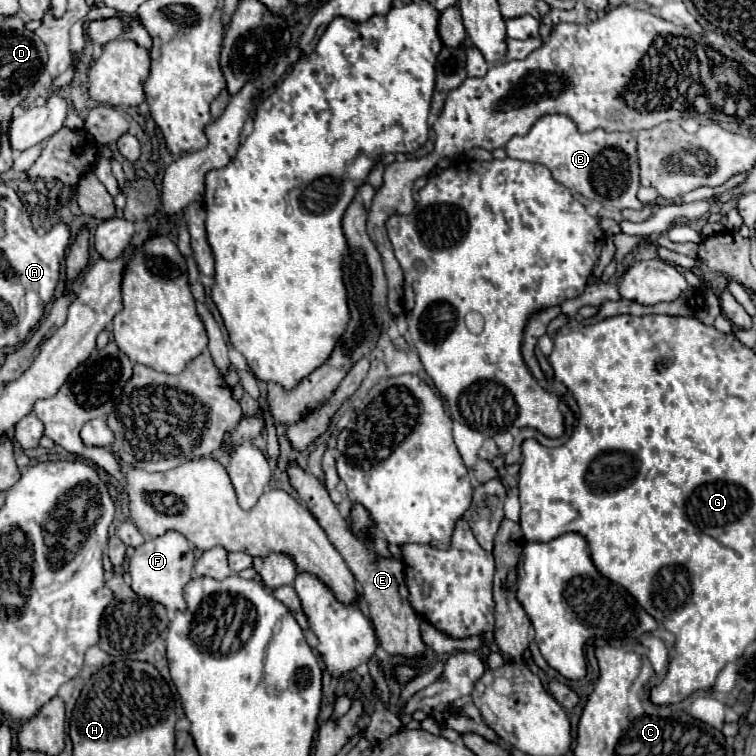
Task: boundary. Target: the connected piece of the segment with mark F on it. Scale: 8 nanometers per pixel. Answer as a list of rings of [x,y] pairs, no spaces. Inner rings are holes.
[[[173,530],[165,532],[163,536],[147,540],[139,548],[135,548],[135,554],[129,560],[131,588],[143,598],[159,602],[169,610],[185,610],[187,604],[183,598],[183,588],[191,580],[193,566],[195,566],[195,556],[187,538]]]

